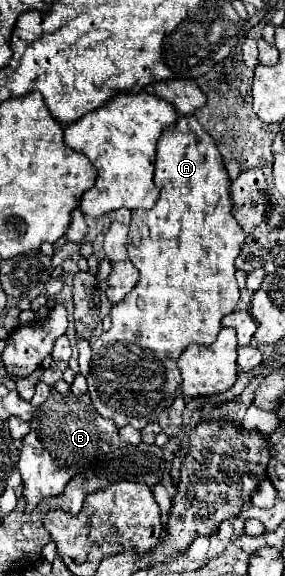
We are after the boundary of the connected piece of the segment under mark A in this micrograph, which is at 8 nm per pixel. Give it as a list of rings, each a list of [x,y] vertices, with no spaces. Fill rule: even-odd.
[[[179,116],[175,126],[165,128],[159,146],[157,146],[157,162],[155,162],[155,184],[161,188],[159,200],[151,210],[133,210],[133,218],[129,224],[129,234],[127,234],[127,252],[129,252],[129,260],[133,262],[133,266],[139,270],[139,282],[137,286],[129,292],[129,298],[125,298],[123,302],[115,304],[111,308],[111,328],[107,332],[103,332],[95,344],[91,346],[93,356],[91,356],[91,368],[87,374],[87,386],[89,386],[89,396],[93,400],[95,410],[103,416],[103,418],[111,418],[119,428],[123,426],[133,426],[137,430],[143,430],[149,422],[155,422],[159,412],[163,412],[167,406],[171,406],[173,398],[175,398],[175,390],[181,384],[181,372],[177,368],[177,358],[181,356],[181,352],[189,346],[189,344],[211,344],[219,330],[221,330],[221,318],[229,312],[235,310],[237,302],[239,302],[239,288],[237,288],[237,280],[235,280],[235,258],[245,242],[245,234],[239,226],[239,222],[233,218],[231,210],[233,210],[233,200],[231,200],[231,180],[227,174],[227,168],[223,164],[223,158],[217,150],[217,144],[213,142],[213,138],[209,138],[209,134],[205,134],[203,126],[197,122],[197,118],[191,116]]]

